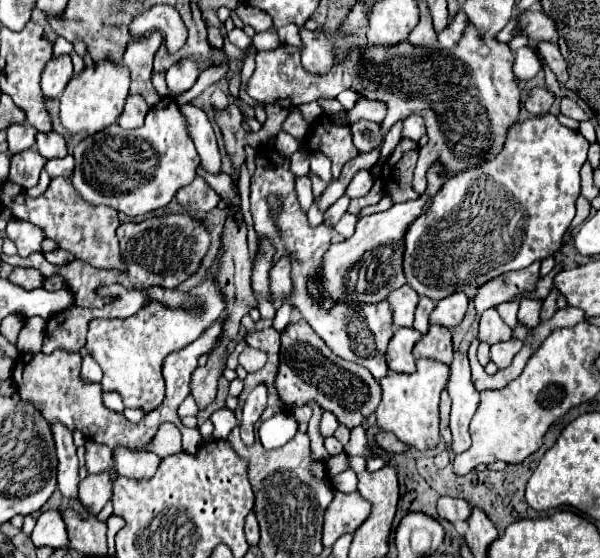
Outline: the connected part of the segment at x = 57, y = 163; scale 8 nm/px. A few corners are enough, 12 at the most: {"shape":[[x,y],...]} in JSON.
{"shape":[[74,158],[48,160],[44,170],[50,178],[68,180],[74,172]]}

